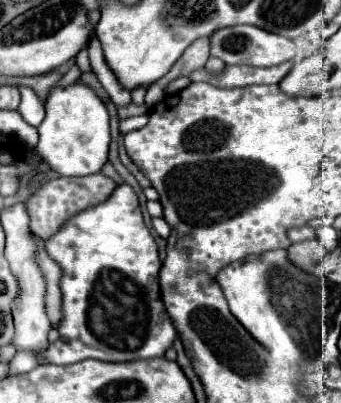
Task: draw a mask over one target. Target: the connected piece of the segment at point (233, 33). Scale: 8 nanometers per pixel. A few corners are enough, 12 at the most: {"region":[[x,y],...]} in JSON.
{"region":[[252,25],[212,35],[210,55],[226,65],[272,67],[296,45]]}

